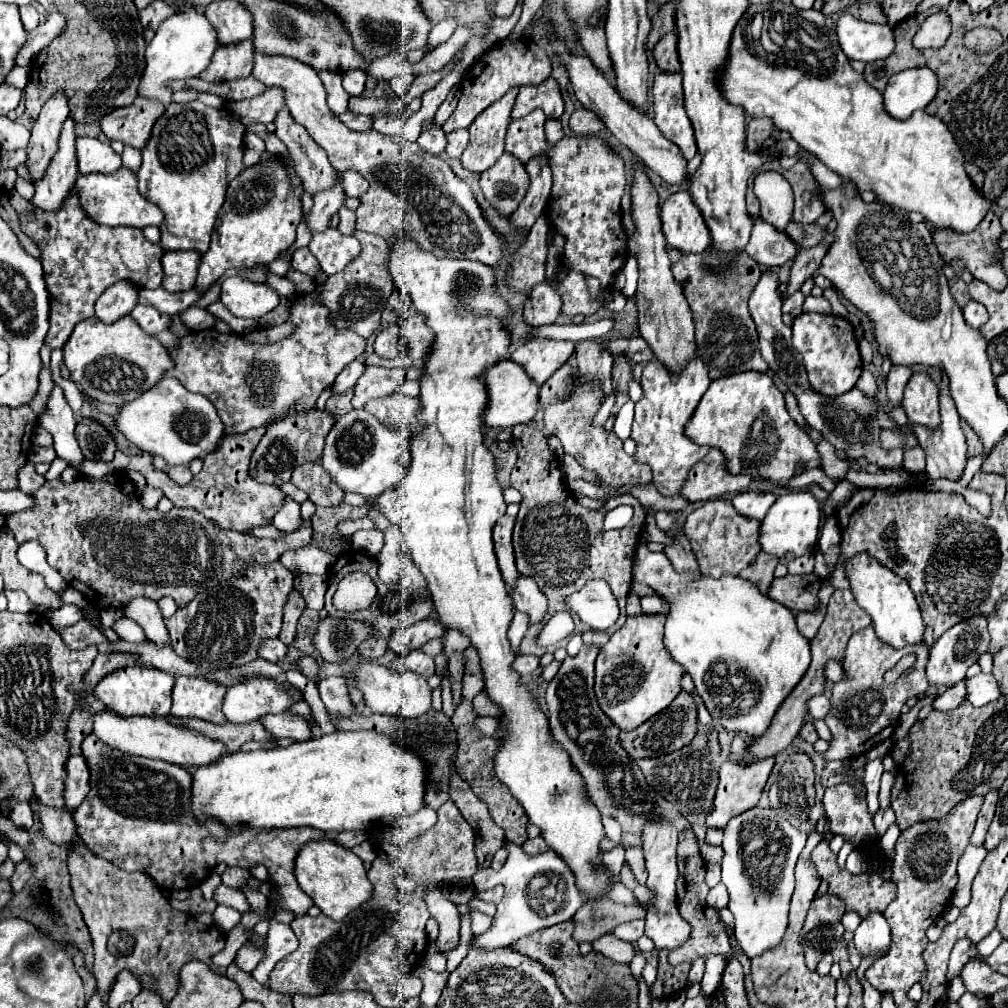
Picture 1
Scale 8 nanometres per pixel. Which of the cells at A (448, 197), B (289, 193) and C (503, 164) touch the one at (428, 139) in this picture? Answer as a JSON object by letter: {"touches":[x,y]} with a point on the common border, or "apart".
{"A":{"touches":[427,151]},"B":"apart","C":"apart"}

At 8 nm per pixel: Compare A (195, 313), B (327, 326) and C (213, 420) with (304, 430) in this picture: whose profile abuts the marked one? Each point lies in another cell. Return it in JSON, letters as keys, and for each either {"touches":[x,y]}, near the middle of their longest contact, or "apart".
{"A":"apart","B":{"touches":[303,413]},"C":"apart"}

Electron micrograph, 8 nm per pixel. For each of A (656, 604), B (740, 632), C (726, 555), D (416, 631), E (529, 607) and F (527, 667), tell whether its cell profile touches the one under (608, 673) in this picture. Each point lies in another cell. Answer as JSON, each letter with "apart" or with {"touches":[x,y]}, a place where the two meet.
{"A":{"touches":[652,614]},"B":{"touches":[667,649]},"C":"apart","D":"apart","E":"apart","F":"apart"}

